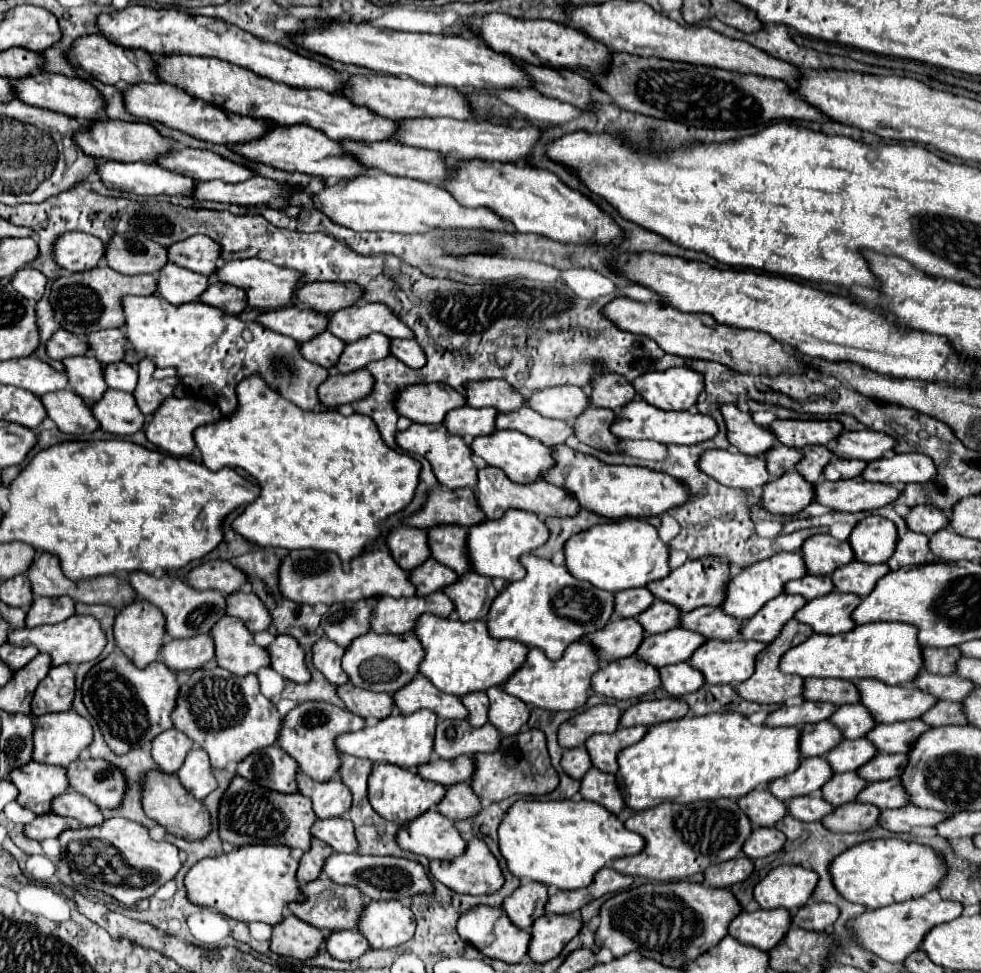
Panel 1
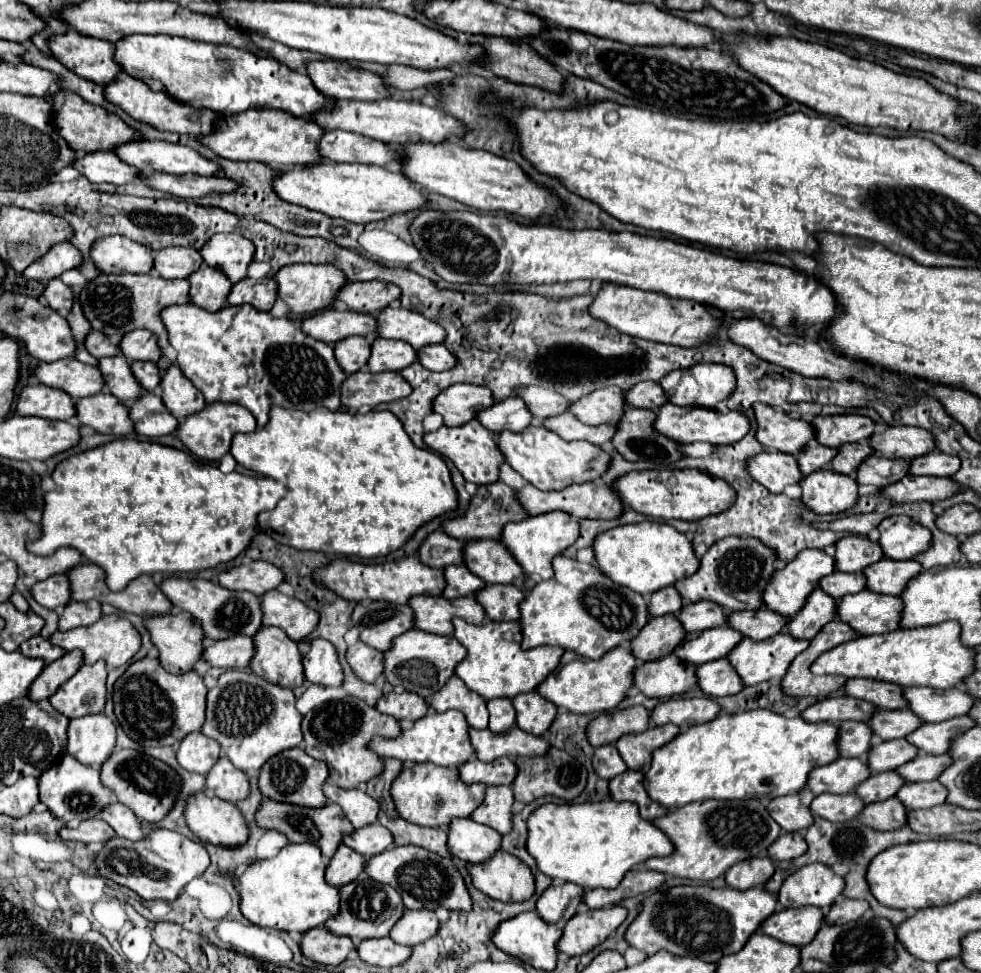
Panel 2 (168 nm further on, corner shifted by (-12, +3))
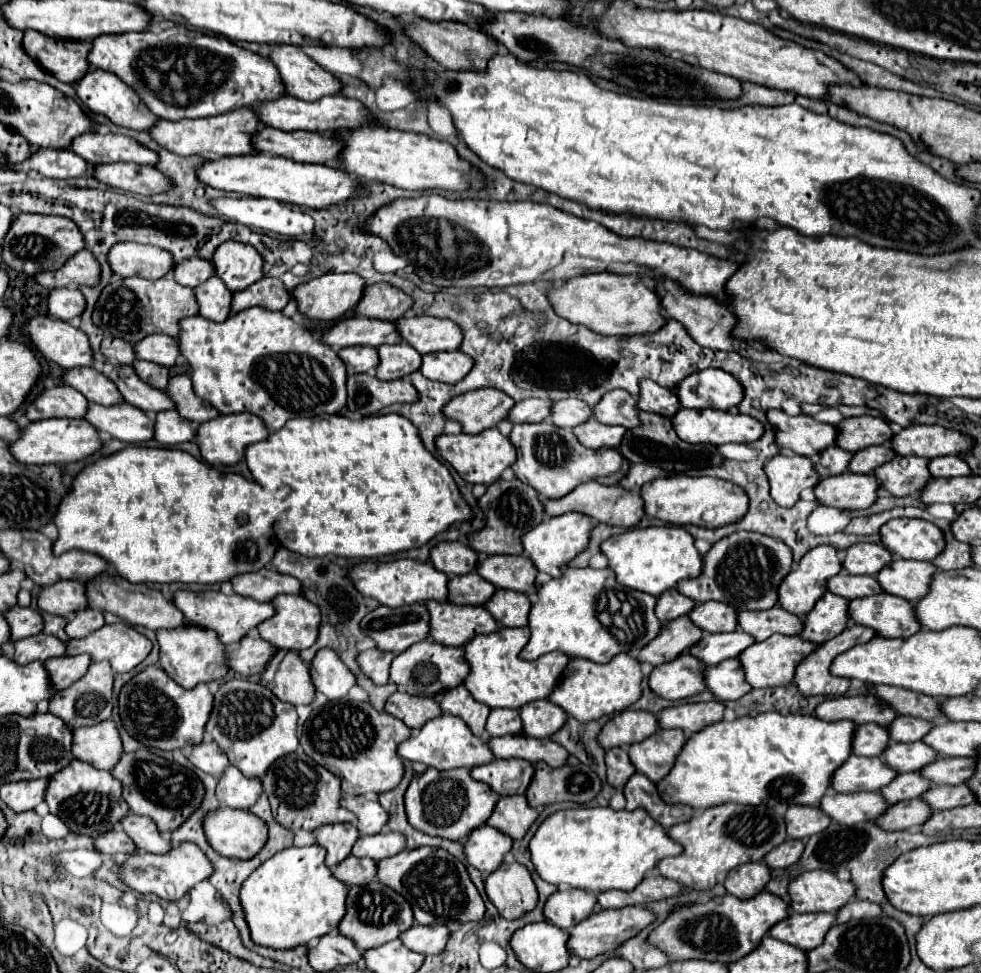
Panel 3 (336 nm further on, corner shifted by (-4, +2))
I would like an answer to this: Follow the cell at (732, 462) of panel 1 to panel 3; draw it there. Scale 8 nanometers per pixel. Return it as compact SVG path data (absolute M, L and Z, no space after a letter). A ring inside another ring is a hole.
M778 454L766 462L764 470L770 480L772 498L784 508L794 506L802 490L814 488L820 482L814 462L806 456Z

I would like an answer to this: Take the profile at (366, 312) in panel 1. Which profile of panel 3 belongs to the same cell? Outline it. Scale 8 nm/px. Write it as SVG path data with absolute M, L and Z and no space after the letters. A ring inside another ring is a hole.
M404 316L396 322L404 342L414 346L420 354L458 350L464 334L456 322L436 316Z

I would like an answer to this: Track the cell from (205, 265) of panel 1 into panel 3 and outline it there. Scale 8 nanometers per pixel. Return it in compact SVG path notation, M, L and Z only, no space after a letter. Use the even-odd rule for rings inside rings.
M224 242L214 254L216 276L232 290L240 292L264 276L264 260L250 244Z

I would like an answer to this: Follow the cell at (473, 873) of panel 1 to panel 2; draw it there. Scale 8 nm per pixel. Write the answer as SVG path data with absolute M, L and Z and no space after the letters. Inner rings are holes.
M498 849L482 863L466 863L476 889L498 901L524 901L534 893L530 869L514 855Z

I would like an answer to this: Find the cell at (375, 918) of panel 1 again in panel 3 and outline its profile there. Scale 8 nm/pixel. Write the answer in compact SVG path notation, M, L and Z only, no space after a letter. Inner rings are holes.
M412 926L412 930L406 930L400 940L406 948L420 954L442 954L446 948L446 942L450 938L450 930L446 926Z

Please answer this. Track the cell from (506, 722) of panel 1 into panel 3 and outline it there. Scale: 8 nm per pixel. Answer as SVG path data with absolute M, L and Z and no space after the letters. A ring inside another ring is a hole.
M550 700L530 702L520 710L520 716L524 722L524 734L532 738L550 738L566 724L566 712Z

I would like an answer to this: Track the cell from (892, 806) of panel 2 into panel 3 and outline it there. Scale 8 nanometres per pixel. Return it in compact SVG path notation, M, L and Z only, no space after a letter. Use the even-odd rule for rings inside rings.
M916 798L892 804L888 812L876 820L876 824L880 824L884 830L908 830L912 826L922 826L930 816L932 808L922 798Z

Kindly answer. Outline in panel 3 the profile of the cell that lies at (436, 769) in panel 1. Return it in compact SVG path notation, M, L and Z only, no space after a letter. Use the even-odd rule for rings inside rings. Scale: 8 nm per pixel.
M494 760L474 768L470 774L472 778L492 786L500 796L514 796L528 790L534 776L534 764L526 760Z

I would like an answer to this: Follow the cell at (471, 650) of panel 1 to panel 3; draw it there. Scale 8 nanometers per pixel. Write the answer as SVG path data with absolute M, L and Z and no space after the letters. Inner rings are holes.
M500 628L496 634L486 634L472 638L468 642L466 660L470 664L470 674L464 680L464 686L470 690L474 700L490 708L522 708L534 700L546 700L558 680L562 678L570 658L566 654L544 654L536 662L520 658L522 648L530 638L530 630L524 628Z

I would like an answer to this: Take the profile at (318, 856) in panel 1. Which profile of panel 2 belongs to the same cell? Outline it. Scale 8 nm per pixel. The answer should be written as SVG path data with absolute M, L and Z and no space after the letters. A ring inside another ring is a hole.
M342 843L338 845L336 855L330 859L324 877L328 885L340 887L346 885L348 881L354 881L362 873L362 869L364 869L364 857Z

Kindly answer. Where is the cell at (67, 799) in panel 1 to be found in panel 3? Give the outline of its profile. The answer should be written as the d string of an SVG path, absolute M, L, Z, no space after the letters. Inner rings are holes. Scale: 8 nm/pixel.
M128 814L128 818L124 818L124 822L120 822L120 824L130 834L130 838L134 838L136 846L140 846L142 852L166 854L172 850L172 842L160 834L160 830L152 818Z

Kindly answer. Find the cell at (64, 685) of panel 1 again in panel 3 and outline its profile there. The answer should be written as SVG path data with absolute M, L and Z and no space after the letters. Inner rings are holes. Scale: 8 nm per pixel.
M96 662L90 666L88 674L74 682L70 688L56 692L56 698L50 702L50 712L68 724L68 728L76 730L80 726L94 726L112 716L112 684L114 684L114 672L108 666L108 662Z

